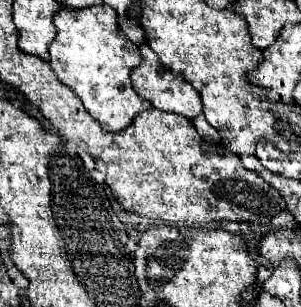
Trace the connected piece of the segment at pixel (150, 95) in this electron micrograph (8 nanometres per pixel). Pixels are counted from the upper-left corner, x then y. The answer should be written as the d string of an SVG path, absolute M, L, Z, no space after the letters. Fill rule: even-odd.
M141 44L139 46L141 50L141 64L133 68L131 72L131 82L133 82L133 88L139 96L143 96L147 102L151 102L153 108L157 110L163 110L163 112L175 112L175 114L181 114L189 120L193 120L197 114L201 114L201 96L199 92L181 76L181 74L173 74L171 68L163 66L157 58L157 54L147 46L147 44Z

